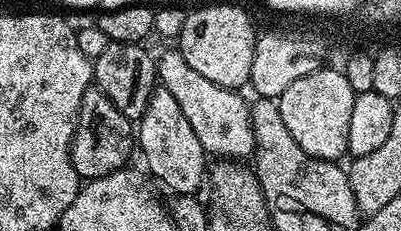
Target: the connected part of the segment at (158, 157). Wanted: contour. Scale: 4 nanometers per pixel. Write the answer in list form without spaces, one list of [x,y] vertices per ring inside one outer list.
[[[160,87],[153,90],[151,99],[147,103],[147,111],[143,111],[140,122],[136,126],[135,141],[139,146],[139,153],[145,156],[144,168],[158,182],[161,180],[163,184],[178,189],[176,192],[181,195],[196,194],[198,192],[196,189],[204,181],[206,184],[205,148],[195,136],[191,123],[187,123],[187,115],[183,115],[179,103],[171,96],[171,91]]]

